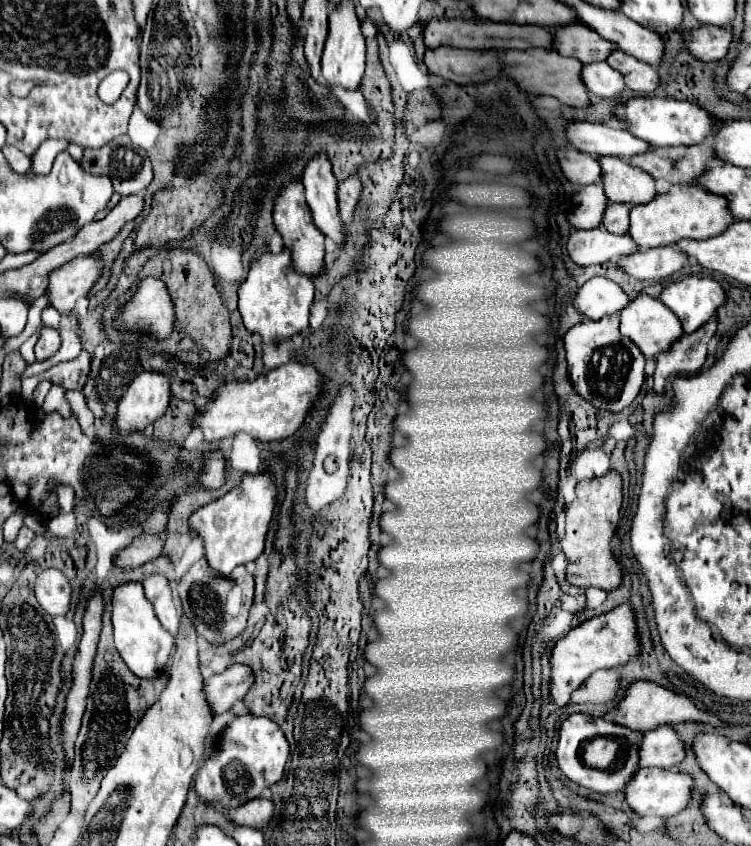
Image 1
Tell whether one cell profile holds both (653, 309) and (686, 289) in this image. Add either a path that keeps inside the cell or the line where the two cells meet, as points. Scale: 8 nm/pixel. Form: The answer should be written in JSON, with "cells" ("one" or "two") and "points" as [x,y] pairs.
{"cells":"two","points":[[660,298],[660,301],[680,320],[685,334]]}

